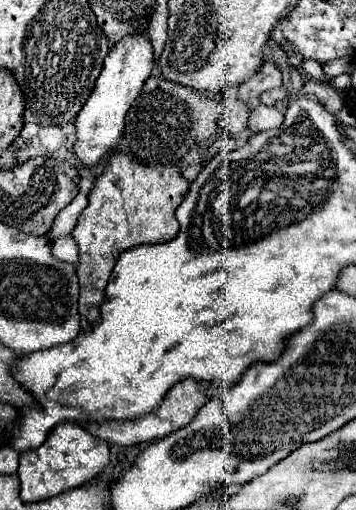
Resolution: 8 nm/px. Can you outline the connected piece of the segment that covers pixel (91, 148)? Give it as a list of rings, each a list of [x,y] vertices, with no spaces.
[[[147,30],[133,34],[133,36],[123,36],[111,48],[111,52],[105,56],[103,70],[95,82],[95,90],[91,92],[85,106],[81,108],[81,112],[75,118],[77,142],[75,142],[73,150],[85,166],[97,164],[99,158],[117,144],[117,140],[123,132],[123,126],[125,126],[125,116],[127,116],[133,100],[143,90],[143,84],[151,76],[155,64],[157,62],[153,56],[153,46],[147,36]]]

